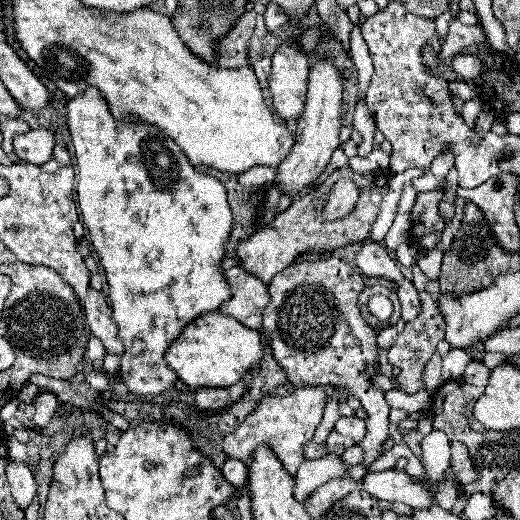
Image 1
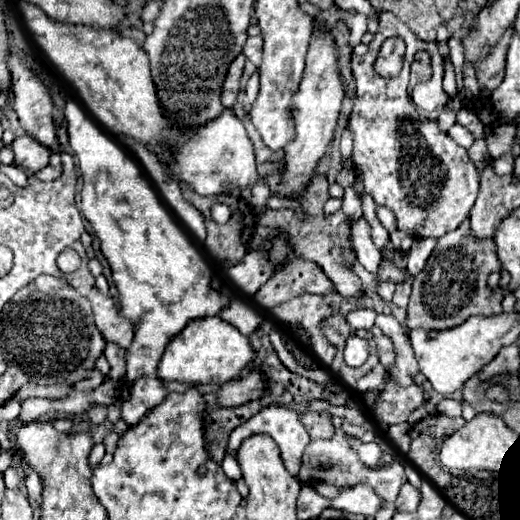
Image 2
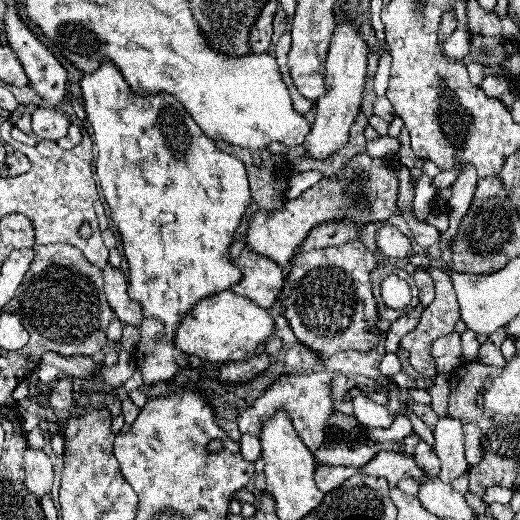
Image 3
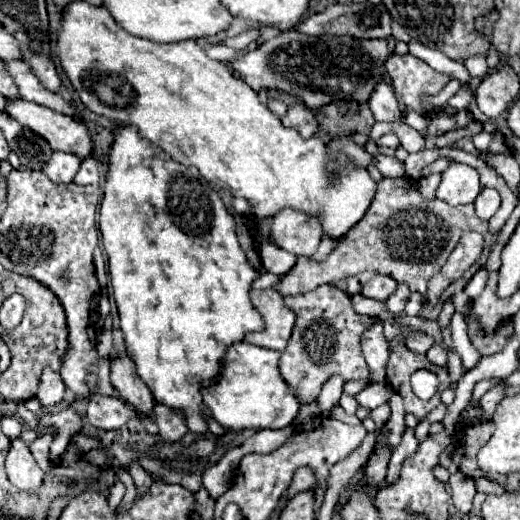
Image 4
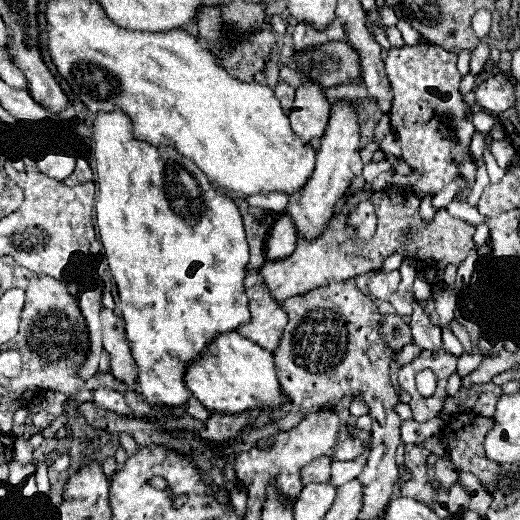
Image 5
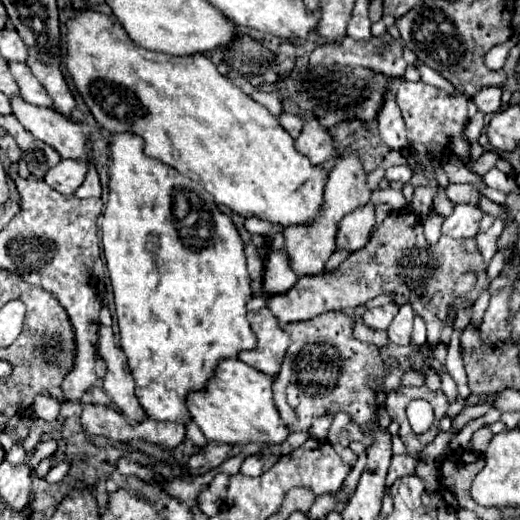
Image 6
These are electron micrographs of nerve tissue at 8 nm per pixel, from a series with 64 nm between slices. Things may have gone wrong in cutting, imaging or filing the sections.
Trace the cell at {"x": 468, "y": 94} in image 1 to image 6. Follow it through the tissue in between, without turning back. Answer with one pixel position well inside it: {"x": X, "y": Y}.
{"x": 489, "y": 160}

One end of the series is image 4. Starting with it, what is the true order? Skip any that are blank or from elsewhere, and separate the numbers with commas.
4, 6, 5, 1, 3, 2

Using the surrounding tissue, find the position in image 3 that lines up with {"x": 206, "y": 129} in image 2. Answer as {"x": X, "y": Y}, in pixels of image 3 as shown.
{"x": 244, "y": 75}

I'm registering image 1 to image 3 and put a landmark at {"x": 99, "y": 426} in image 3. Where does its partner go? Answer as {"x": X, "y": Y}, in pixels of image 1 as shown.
{"x": 84, "y": 446}

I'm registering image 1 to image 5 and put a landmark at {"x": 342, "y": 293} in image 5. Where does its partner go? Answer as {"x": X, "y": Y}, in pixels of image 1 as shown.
{"x": 327, "y": 269}

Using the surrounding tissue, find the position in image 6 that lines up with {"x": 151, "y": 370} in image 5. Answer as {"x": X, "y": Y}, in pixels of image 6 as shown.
{"x": 146, "y": 387}

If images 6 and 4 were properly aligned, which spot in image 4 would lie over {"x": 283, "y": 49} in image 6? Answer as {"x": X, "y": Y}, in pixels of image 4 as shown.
{"x": 268, "y": 25}

